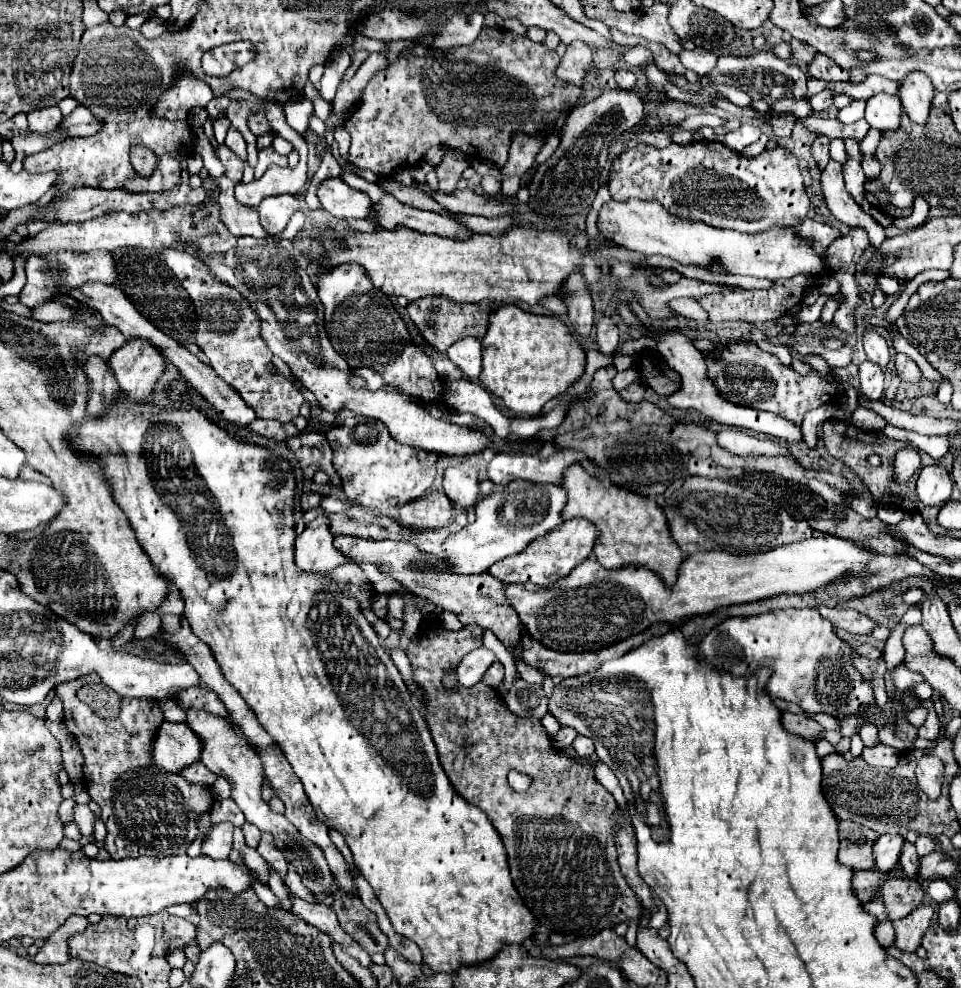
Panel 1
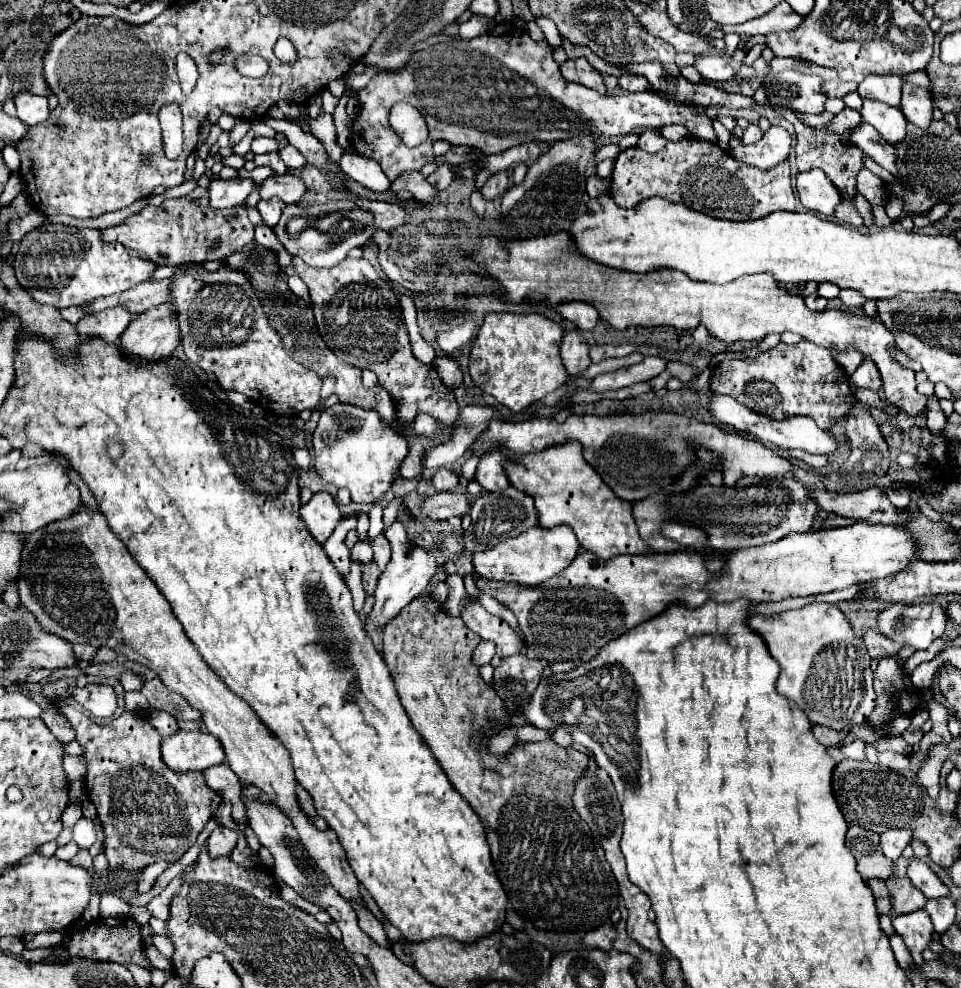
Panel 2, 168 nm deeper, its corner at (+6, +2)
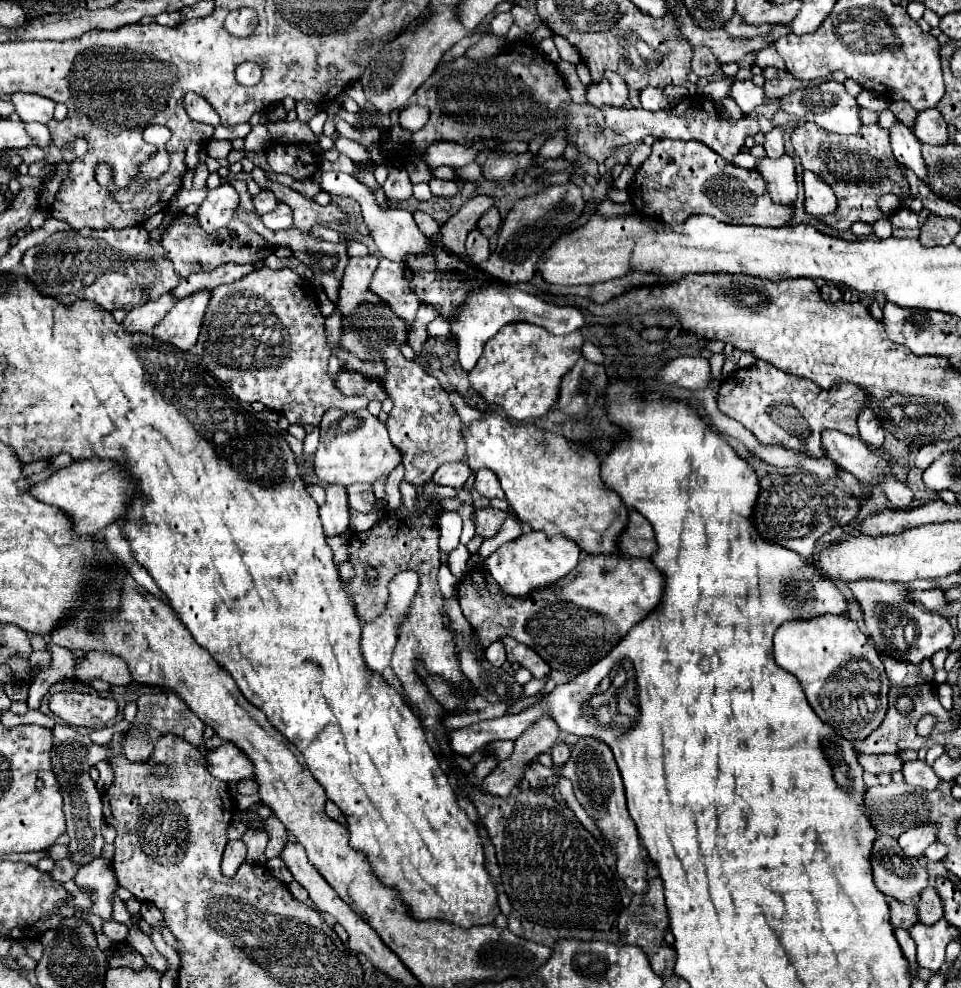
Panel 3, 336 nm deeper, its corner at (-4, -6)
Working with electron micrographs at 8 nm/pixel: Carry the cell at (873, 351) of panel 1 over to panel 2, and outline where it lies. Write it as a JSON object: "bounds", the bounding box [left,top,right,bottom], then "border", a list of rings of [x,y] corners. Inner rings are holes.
{"bounds":[849,361,881,395],"border":[[[863,361],[857,371],[849,377],[849,385],[851,385],[851,391],[855,395],[855,391],[859,389],[879,389],[881,387],[881,377],[879,377],[879,371],[877,367],[873,365],[873,361]]]}

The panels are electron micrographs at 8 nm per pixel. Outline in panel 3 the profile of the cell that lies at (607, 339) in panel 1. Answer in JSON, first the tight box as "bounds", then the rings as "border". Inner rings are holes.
{"bounds":[451,279,585,373],"border":[[[491,279],[477,291],[471,291],[463,305],[459,305],[459,309],[451,315],[451,335],[457,339],[459,365],[463,371],[469,373],[477,365],[485,343],[507,323],[533,323],[545,327],[553,335],[567,335],[571,331],[581,329],[585,325],[585,317],[577,307],[559,307],[543,301],[535,293],[527,293]]]}

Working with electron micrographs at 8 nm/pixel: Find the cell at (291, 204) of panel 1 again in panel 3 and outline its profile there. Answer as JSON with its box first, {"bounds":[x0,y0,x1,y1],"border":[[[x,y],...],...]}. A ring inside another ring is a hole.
{"bounds":[263,203,293,231],"border":[[[281,203],[275,211],[263,215],[263,223],[265,223],[265,227],[275,229],[275,231],[277,229],[287,229],[287,227],[293,225],[293,209],[289,205]]]}

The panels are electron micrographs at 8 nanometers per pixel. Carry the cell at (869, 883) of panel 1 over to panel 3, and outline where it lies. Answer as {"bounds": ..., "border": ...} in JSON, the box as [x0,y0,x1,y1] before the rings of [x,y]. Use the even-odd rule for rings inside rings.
{"bounds":[889,899,917,929],"border":[[[889,899],[889,911],[891,911],[891,925],[909,929],[913,923],[917,923],[915,915],[915,905],[911,903],[901,903],[897,899]]]}

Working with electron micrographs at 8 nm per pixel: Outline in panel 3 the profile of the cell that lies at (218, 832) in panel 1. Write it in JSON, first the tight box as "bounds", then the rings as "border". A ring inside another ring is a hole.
{"bounds":[221,841,245,877],"border":[[[229,841],[223,853],[223,863],[221,871],[225,877],[233,877],[239,869],[239,865],[245,861],[245,843],[243,841]]]}

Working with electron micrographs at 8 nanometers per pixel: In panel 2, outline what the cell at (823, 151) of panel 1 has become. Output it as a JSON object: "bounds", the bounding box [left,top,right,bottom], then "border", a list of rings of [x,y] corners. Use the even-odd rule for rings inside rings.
{"bounds":[795,109,865,223],"border":[[[843,109],[839,115],[833,117],[833,121],[829,125],[817,127],[817,131],[795,131],[795,153],[797,153],[797,167],[799,169],[823,169],[825,175],[833,181],[833,185],[837,185],[837,189],[841,191],[841,195],[845,195],[845,199],[839,203],[835,217],[841,223],[861,223],[861,215],[855,209],[853,197],[857,195],[857,173],[863,169],[863,157],[865,153],[849,141],[849,133],[853,127],[857,127],[857,123],[861,123],[861,113],[855,109]]]}

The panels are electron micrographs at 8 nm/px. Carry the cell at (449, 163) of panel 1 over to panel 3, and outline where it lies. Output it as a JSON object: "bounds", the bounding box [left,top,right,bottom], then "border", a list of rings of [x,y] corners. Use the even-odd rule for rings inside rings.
{"bounds":[429,179,459,197],"border":[[[431,179],[429,181],[431,193],[435,197],[455,197],[459,193],[459,187],[455,181],[445,181],[445,179]]]}

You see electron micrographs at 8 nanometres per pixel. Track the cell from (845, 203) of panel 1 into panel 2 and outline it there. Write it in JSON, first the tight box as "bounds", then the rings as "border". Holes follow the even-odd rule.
{"bounds":[797,169,841,217],"border":[[[821,169],[797,173],[797,193],[805,209],[825,217],[831,217],[835,213],[835,207],[841,203],[837,187]]]}

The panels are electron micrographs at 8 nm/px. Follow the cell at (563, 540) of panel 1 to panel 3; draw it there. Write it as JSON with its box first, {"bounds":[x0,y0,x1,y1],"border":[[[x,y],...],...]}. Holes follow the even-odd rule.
{"bounds":[485,531,581,597],"border":[[[529,531],[489,555],[485,559],[485,569],[503,589],[503,593],[523,597],[535,589],[553,585],[571,573],[579,563],[579,553],[581,549],[565,537],[547,537],[539,531]]]}

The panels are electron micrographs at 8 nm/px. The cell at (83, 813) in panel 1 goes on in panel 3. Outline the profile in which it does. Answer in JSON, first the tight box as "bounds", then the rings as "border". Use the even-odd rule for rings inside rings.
{"bounds":[75,857,117,919],"border":[[[95,857],[93,861],[85,863],[79,869],[75,883],[79,887],[87,887],[93,891],[91,899],[93,899],[95,907],[91,911],[103,919],[111,919],[111,895],[113,895],[117,883],[115,883],[113,869],[109,867],[109,861],[103,857]]]}

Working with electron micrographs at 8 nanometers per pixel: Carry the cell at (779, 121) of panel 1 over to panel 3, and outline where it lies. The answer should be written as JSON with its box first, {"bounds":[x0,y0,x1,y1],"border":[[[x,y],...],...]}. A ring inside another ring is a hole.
{"bounds":[757,153,797,203],"border":[[[787,153],[779,159],[761,157],[757,161],[757,171],[763,175],[767,183],[767,191],[771,199],[779,203],[793,203],[797,197],[797,179],[795,179],[795,163]]]}

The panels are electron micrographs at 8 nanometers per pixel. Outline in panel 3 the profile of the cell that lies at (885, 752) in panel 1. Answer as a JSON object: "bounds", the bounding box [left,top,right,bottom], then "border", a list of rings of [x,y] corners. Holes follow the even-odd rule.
{"bounds":[901,759,939,789],"border":[[[921,759],[903,763],[901,773],[903,773],[905,781],[907,781],[909,785],[915,785],[915,787],[933,789],[933,787],[937,787],[937,783],[939,783],[939,777],[937,777],[937,775],[933,773],[933,769],[931,769],[925,761],[921,761]]]}

